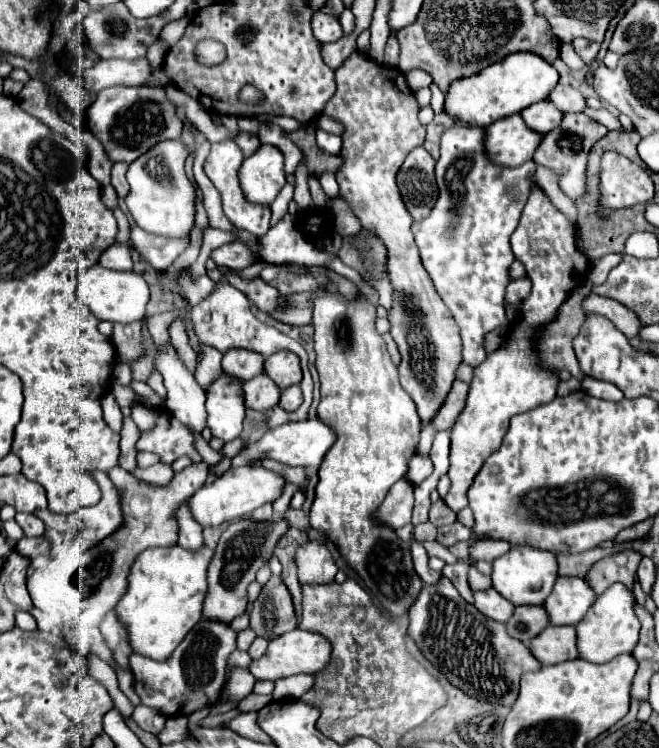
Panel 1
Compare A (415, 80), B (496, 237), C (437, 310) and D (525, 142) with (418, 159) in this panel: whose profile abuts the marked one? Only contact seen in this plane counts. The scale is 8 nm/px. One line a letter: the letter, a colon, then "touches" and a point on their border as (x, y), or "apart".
A: apart
B: touches (437, 195)
C: touches (398, 187)
D: apart

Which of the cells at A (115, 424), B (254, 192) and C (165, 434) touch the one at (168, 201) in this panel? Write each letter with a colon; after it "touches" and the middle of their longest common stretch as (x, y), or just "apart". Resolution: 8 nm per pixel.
A: apart
B: apart
C: apart

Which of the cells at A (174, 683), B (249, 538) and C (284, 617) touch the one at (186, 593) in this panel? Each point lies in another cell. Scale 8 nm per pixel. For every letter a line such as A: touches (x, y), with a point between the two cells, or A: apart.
A: touches (172, 651)
B: touches (206, 581)
C: apart

